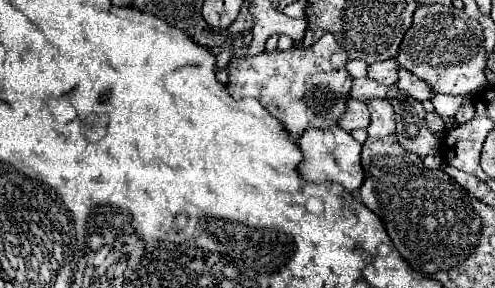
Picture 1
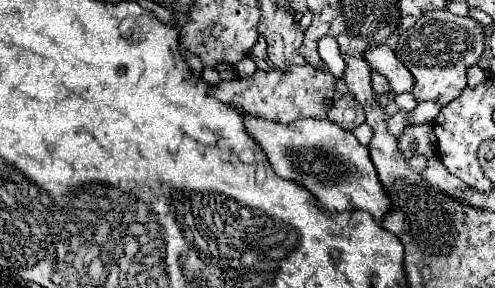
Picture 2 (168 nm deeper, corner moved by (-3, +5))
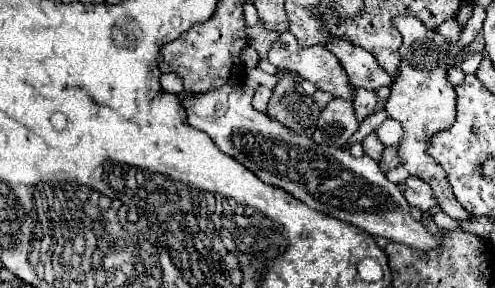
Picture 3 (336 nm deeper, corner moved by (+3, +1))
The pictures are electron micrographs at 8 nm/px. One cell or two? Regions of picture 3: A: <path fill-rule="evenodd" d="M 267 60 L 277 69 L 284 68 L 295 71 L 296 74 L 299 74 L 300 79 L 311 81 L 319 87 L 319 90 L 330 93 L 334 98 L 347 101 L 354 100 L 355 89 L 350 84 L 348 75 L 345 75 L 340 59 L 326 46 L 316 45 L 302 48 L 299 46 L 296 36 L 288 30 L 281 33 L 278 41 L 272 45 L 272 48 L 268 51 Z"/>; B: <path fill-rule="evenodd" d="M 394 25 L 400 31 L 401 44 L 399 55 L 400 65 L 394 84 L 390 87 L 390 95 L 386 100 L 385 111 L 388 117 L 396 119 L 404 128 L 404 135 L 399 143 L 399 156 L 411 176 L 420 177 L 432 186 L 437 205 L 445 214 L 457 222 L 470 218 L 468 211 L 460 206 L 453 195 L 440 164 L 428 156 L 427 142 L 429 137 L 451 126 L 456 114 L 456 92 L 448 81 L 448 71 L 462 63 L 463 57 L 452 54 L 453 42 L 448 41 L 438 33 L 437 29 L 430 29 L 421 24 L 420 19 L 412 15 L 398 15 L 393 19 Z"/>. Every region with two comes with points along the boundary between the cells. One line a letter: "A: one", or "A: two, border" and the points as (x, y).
A: one
B: one

